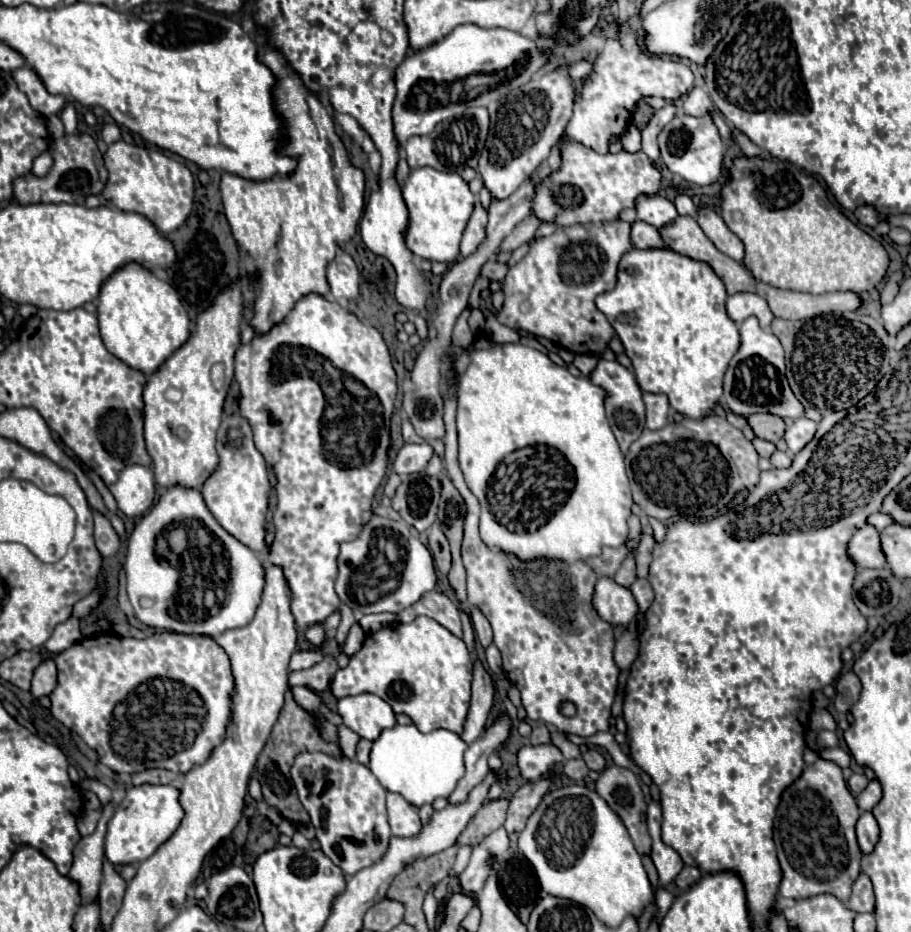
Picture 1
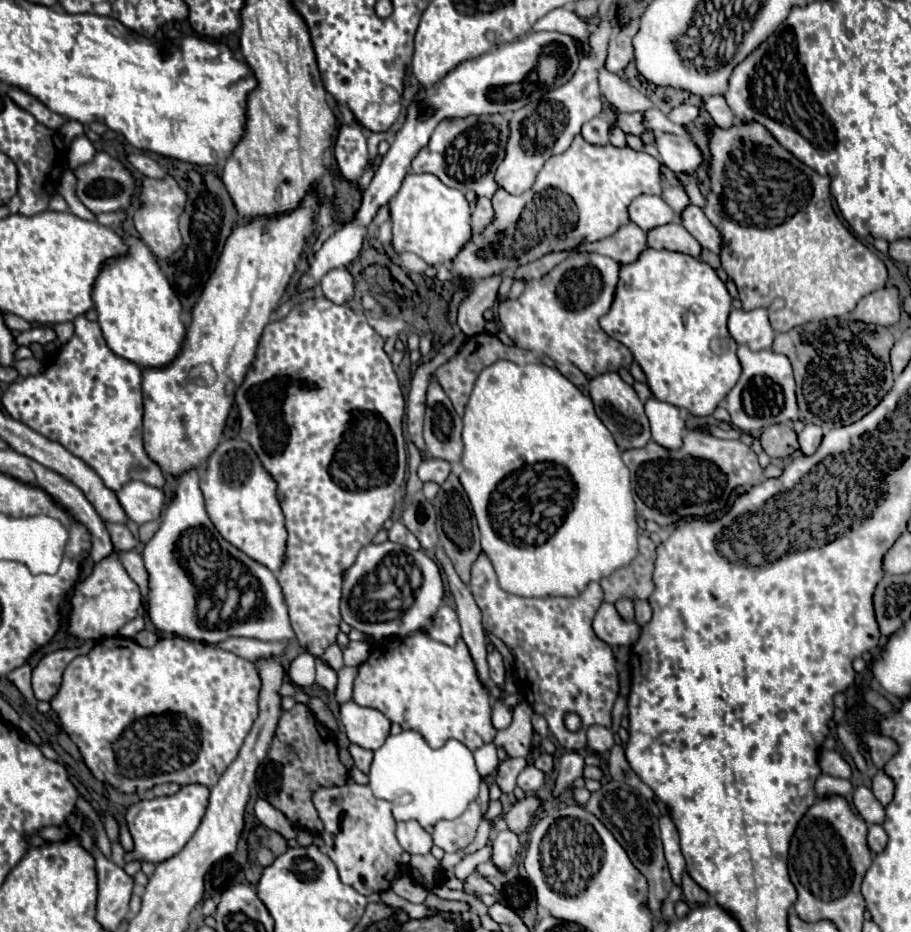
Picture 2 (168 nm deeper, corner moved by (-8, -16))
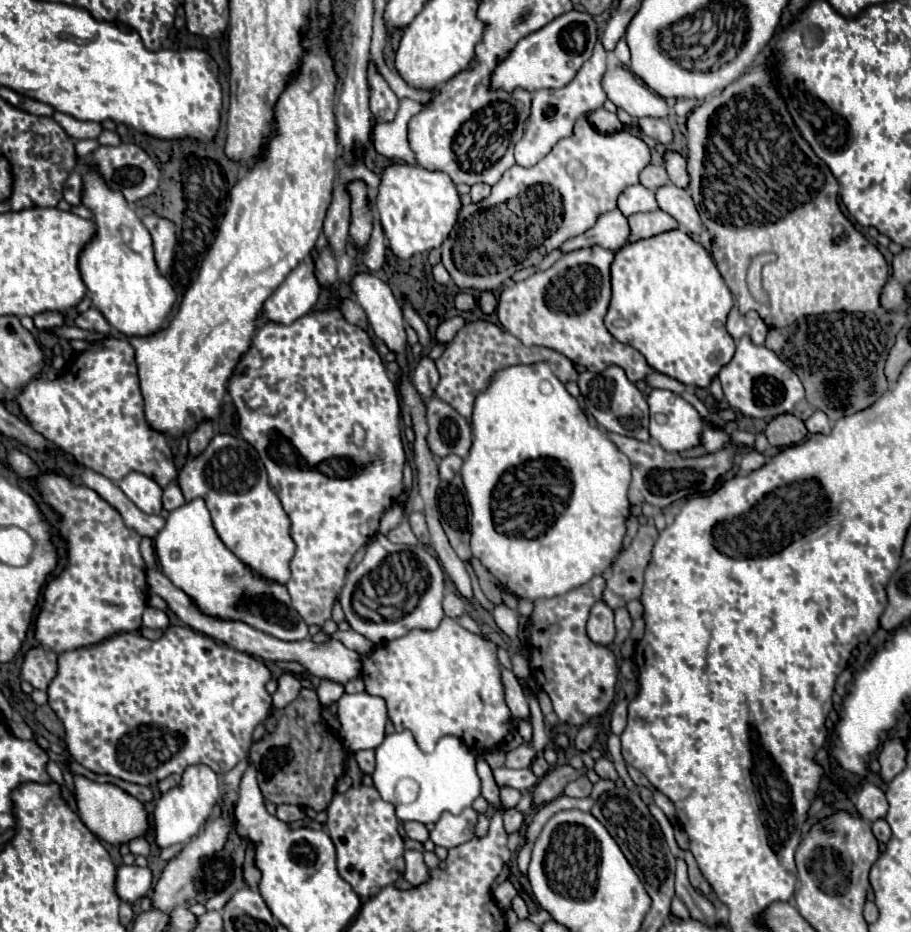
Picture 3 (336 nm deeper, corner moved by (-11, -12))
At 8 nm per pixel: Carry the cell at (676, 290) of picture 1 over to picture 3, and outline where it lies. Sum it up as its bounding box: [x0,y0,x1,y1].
[604,230,736,388]

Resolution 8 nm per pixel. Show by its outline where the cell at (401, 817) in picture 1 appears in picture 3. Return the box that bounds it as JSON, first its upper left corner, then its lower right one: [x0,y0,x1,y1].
[404,822,430,842]

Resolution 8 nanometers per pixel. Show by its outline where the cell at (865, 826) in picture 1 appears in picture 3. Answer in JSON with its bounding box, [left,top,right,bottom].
[872,820,892,842]

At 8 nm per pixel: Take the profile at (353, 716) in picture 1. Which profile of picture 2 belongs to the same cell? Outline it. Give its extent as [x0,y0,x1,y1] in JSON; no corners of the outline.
[339,700,391,750]

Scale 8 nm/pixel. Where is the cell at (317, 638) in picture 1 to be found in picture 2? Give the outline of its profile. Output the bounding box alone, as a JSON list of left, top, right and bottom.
[317,658,337,692]

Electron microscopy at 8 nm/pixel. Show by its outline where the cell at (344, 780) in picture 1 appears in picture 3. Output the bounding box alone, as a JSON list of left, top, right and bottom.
[324,786,404,900]

